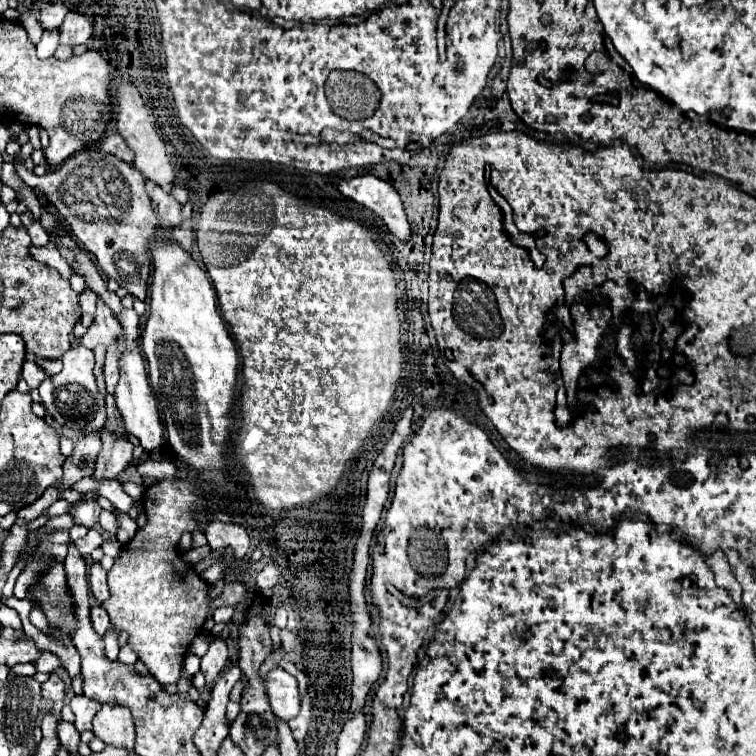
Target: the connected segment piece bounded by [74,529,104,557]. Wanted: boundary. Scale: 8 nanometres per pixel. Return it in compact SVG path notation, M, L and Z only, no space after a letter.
M88 529L88 535L84 535L82 539L76 539L74 545L80 549L82 557L88 557L90 551L94 551L96 547L102 545L102 541L104 541L104 539L102 539L102 535L100 535L96 529Z

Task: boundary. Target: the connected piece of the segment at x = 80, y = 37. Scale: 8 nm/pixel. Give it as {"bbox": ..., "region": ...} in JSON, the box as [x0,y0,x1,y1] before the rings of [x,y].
{"bbox":[60,11,92,45],"region":[[[70,11],[64,23],[60,25],[60,43],[80,45],[86,43],[90,37],[92,37],[92,23],[84,15]]]}

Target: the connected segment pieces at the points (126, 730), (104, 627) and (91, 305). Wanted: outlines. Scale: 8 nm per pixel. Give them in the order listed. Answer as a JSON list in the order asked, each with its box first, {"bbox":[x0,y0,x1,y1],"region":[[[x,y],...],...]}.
[{"bbox":[94,703,136,747],"region":[[[104,703],[102,709],[94,717],[94,735],[100,737],[108,745],[120,747],[134,747],[136,743],[136,729],[134,719],[128,707],[122,705],[108,705]]]},{"bbox":[92,605,110,637],"region":[[[94,605],[94,607],[92,607],[92,625],[94,625],[94,629],[96,629],[96,633],[98,633],[100,637],[110,629],[108,613],[106,613],[100,605]]]},{"bbox":[80,289,96,327],"region":[[[86,289],[80,295],[80,307],[82,307],[82,325],[90,327],[94,323],[94,313],[96,313],[96,293]]]}]

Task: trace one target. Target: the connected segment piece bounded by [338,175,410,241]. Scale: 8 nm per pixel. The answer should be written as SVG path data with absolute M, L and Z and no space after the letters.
M358 175L352 179L342 179L338 185L344 197L354 199L356 203L372 209L378 217L384 219L388 229L402 241L410 237L410 225L396 189L374 175Z

